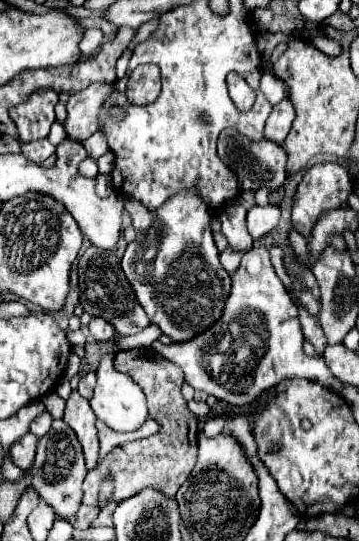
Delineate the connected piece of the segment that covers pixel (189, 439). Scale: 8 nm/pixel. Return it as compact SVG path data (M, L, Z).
M135 348L135 350L117 352L115 368L119 372L129 374L143 388L147 396L147 404L149 404L149 416L161 424L161 432L155 436L133 440L119 448L113 448L99 468L87 472L83 480L83 502L81 504L95 506L101 480L107 474L115 476L113 502L127 500L145 488L155 488L163 492L165 498L173 498L177 490L181 488L181 484L189 478L195 466L195 460L197 460L197 418L187 410L187 402L181 396L183 370L155 356L151 348Z

